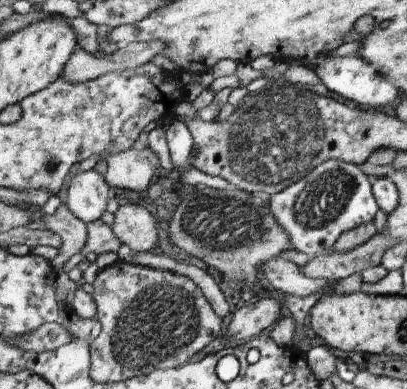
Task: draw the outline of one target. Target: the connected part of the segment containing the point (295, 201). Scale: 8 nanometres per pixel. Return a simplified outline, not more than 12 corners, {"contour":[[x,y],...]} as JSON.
{"contour":[[328,159],[269,195],[298,253],[374,220],[372,180]]}

